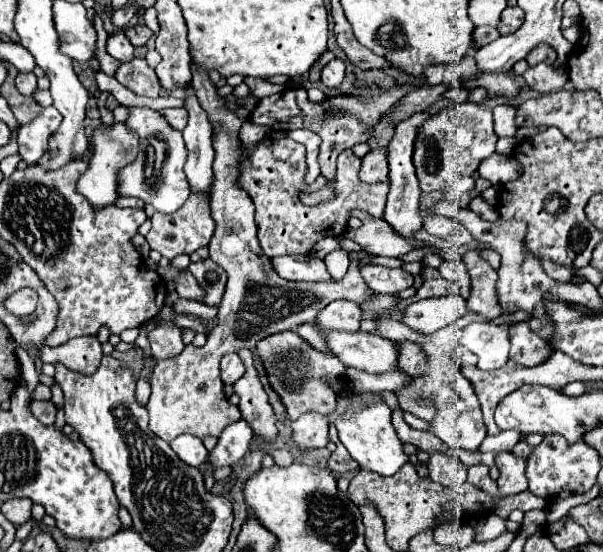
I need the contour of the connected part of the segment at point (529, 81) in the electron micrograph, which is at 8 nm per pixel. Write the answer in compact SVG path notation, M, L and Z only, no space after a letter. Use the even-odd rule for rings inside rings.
M540 63L536 67L530 67L522 77L524 77L526 85L532 91L538 91L538 93L560 91L568 81L568 73L564 69L550 67L550 65L544 65L544 63Z

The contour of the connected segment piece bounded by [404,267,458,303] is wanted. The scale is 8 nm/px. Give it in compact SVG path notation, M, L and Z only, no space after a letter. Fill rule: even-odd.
M424 267L424 285L418 289L418 293L412 299L404 299L404 303L412 303L416 299L426 299L426 297L442 297L442 295L452 295L458 293L458 285L452 281L446 281L438 269Z

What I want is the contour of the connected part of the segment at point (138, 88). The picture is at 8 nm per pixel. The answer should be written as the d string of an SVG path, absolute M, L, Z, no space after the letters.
M134 59L128 63L122 63L116 71L116 79L134 91L136 95L146 95L146 97L158 97L160 95L160 81L146 65L146 59Z

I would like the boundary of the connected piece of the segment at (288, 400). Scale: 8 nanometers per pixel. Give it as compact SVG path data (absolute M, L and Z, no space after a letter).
M284 331L270 335L268 339L262 339L256 345L258 355L264 361L264 367L268 371L268 379L274 387L274 391L282 397L282 403L286 405L286 411L290 419L298 419L304 411L320 411L330 413L336 409L336 393L324 383L324 377L340 379L344 375L346 365L336 361L336 357L326 357L320 351L314 351L306 341L302 341L294 331Z

